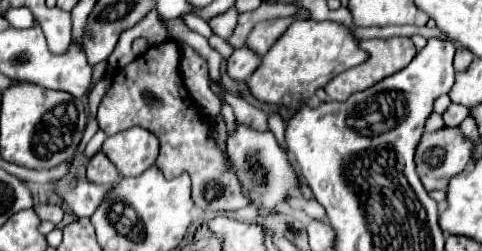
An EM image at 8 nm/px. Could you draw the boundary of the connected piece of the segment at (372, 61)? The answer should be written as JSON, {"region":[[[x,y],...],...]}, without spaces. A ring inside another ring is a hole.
{"region":[[[378,38],[378,40],[360,40],[358,44],[360,44],[360,48],[362,48],[364,52],[368,52],[368,60],[366,60],[364,64],[356,66],[356,68],[350,68],[348,72],[338,74],[336,78],[332,78],[332,80],[328,82],[328,86],[326,86],[324,90],[326,90],[326,94],[328,94],[330,100],[338,100],[338,102],[348,100],[354,92],[366,90],[366,88],[374,86],[376,82],[384,80],[386,76],[400,72],[400,70],[406,68],[406,66],[412,62],[412,58],[416,56],[416,46],[412,44],[410,38],[388,38],[388,40]]]}

